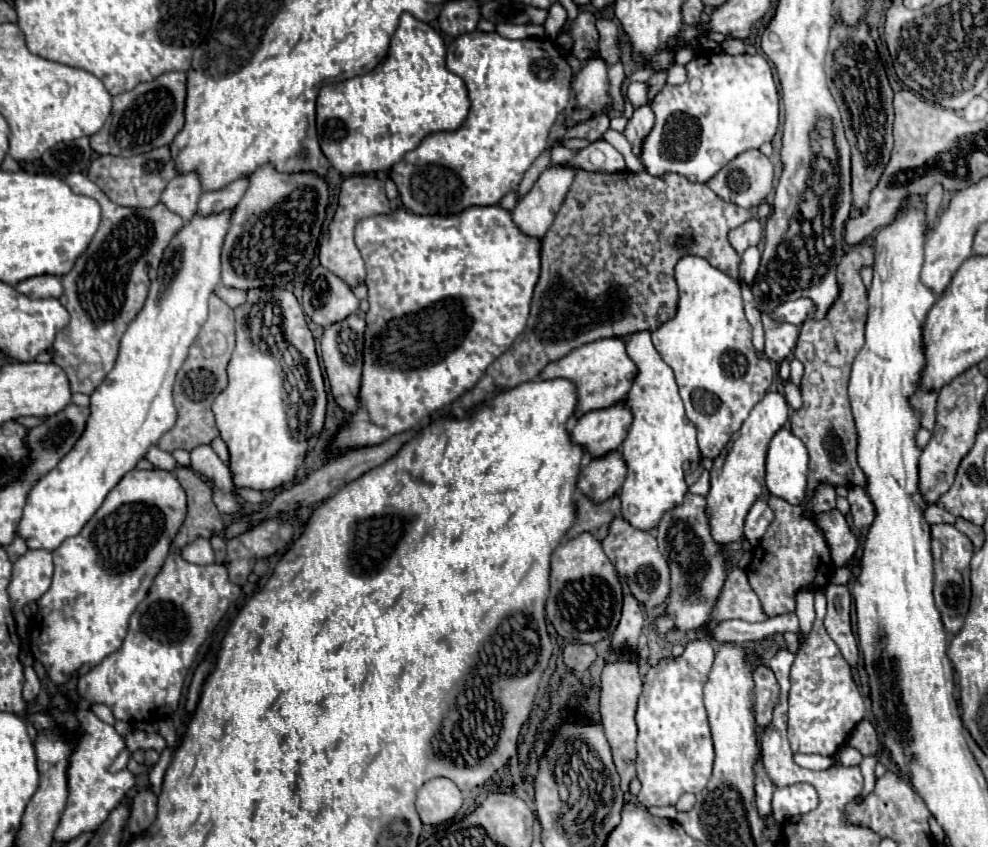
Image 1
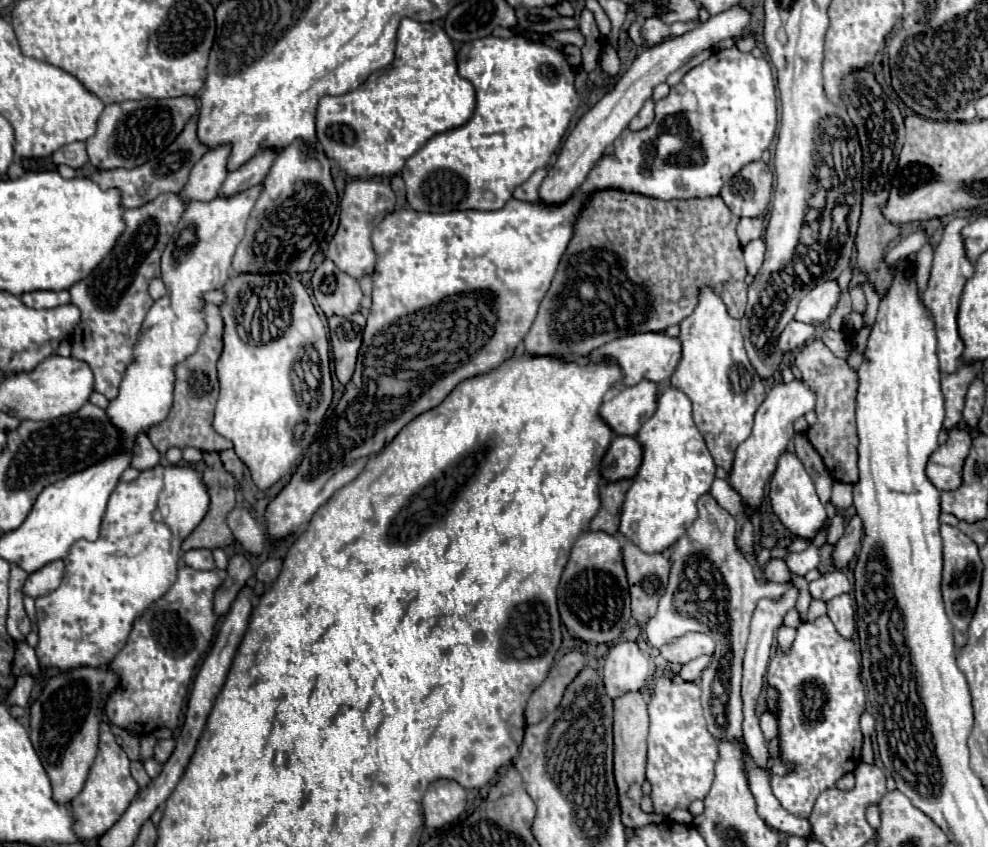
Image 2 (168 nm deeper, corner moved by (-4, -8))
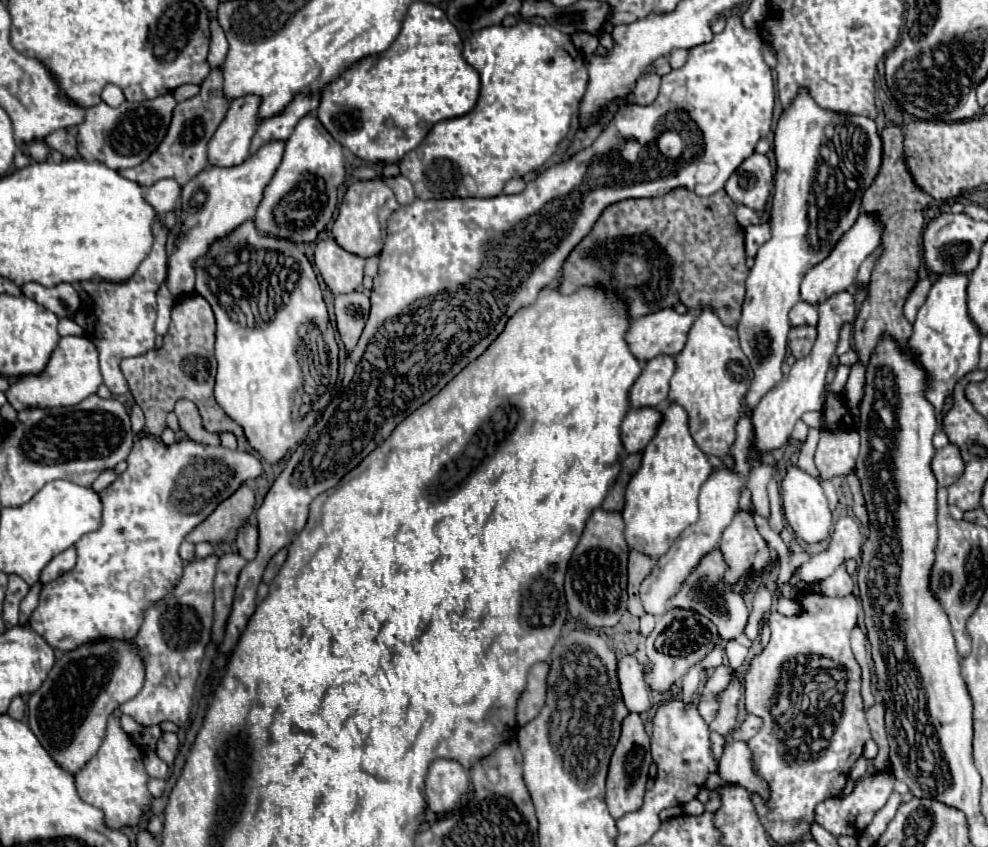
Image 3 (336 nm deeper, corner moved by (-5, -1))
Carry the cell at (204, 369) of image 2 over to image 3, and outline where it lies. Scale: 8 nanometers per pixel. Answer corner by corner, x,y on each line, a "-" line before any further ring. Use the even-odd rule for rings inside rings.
197,294
187,296
173,308
171,326
163,338
161,348
153,348
141,356
121,360
121,372
129,382
135,402
141,406
145,414
145,426
149,430
147,432
149,436
161,438
163,430
167,428
165,416
175,408
175,402
179,398
187,398
199,408
207,432
215,434
231,432
235,434
237,440
243,440
241,426
227,418
213,398
217,372
213,346
215,346
215,316
209,302

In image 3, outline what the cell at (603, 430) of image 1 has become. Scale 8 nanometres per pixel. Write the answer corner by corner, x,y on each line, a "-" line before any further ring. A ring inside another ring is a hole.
657,356
649,360
629,390
629,406
633,410
657,408
661,402
665,402
673,370
675,360
671,356

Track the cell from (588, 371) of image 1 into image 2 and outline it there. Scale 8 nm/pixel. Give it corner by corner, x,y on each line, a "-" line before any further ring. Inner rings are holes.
636,333
636,335
628,335
628,337
618,337
616,341
610,341
608,345
602,345
600,349
592,351
590,357
592,359
614,359
622,371
624,371
624,383
626,385
636,385
642,379
650,379
656,381
660,385
666,385
670,375
674,373
678,361
680,361
680,353
682,353
682,343
680,337
668,337
666,333

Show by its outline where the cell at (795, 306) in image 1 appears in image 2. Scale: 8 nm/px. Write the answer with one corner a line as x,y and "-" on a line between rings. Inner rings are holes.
824,281
802,297
794,319
808,321
814,327
820,327
828,321
828,317
834,311
838,299
840,299
838,281

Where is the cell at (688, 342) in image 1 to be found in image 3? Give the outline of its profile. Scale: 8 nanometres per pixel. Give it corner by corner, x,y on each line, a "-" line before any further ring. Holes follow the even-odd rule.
703,308
689,330
689,340
675,356
675,374
671,378
671,402
681,404
689,414
691,436
705,454
713,454
723,460
725,466
733,466
729,458
729,446
733,446
737,422
747,414
745,396
749,392
753,370
743,354
737,338
737,330
721,322
713,308
-
737,364
737,366
731,366

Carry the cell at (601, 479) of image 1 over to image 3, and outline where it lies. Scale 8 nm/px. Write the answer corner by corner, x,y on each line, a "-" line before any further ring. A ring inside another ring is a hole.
657,408
629,410
621,424
621,442
629,454
643,452
661,422
661,412

